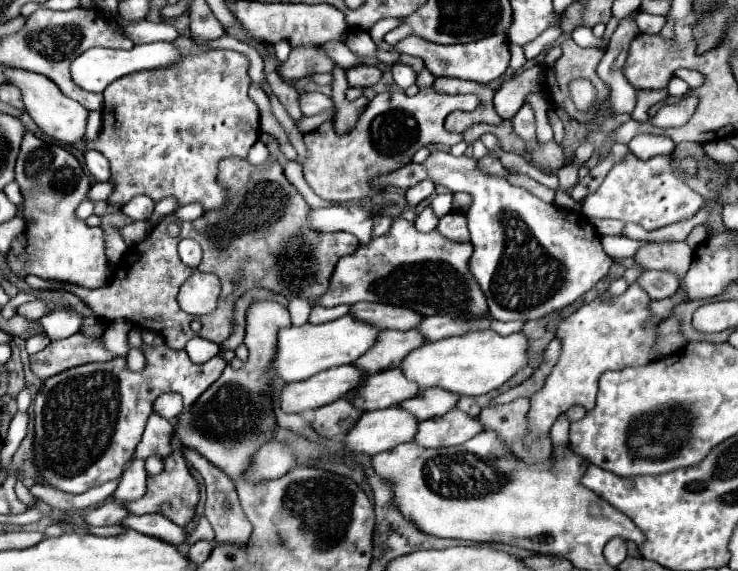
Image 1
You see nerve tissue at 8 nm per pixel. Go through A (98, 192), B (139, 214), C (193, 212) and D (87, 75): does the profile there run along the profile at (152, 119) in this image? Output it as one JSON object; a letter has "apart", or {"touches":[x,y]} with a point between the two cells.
{"A":{"touches":[111,189]},"B":{"touches":[137,196]},"C":{"touches":[194,202]},"D":{"touches":[139,70]}}

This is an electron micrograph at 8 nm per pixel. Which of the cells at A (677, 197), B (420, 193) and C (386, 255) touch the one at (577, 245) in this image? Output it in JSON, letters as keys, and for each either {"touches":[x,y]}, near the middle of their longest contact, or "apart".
{"A":{"touches":[586,216]},"B":{"touches":[422,180]},"C":{"touches":[477,280]}}

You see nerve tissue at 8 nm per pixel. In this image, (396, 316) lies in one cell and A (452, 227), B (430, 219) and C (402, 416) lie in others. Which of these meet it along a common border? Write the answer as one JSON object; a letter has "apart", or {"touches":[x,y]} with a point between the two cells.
{"A":"apart","B":"apart","C":"apart"}

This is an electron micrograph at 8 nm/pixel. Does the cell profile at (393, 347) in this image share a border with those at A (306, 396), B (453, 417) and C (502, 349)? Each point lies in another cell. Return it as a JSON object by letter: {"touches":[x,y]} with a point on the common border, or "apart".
{"A":{"touches":[358,368]},"B":"apart","C":{"touches":[409,352]}}

